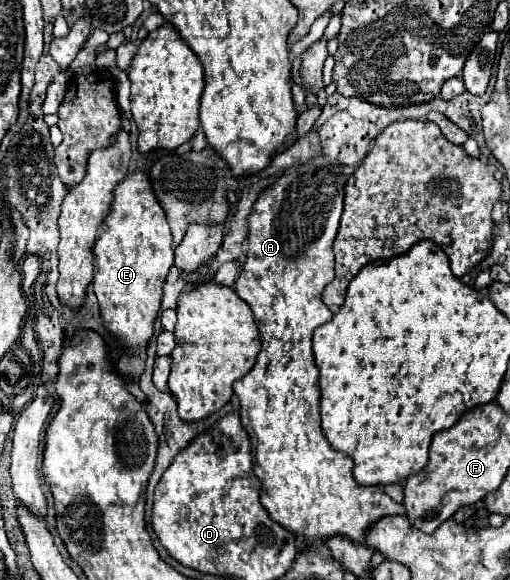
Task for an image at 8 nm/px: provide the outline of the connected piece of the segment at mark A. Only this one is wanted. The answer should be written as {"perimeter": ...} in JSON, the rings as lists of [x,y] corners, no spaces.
{"perimeter":[[[321,156],[307,164],[293,168],[291,174],[281,176],[271,188],[267,188],[253,206],[249,216],[249,250],[243,270],[235,282],[235,292],[243,298],[253,314],[261,336],[261,350],[255,366],[245,378],[233,384],[233,392],[241,402],[241,424],[247,430],[253,448],[253,472],[261,480],[261,504],[269,516],[287,528],[291,534],[305,542],[327,542],[333,536],[345,536],[353,544],[365,544],[367,530],[379,518],[403,516],[405,506],[393,502],[377,486],[361,486],[355,482],[351,468],[353,460],[341,452],[335,452],[321,432],[319,418],[319,370],[313,358],[313,332],[321,324],[327,324],[333,314],[323,304],[321,292],[333,282],[333,240],[339,228],[343,212],[343,186],[347,176],[343,168]]]}

